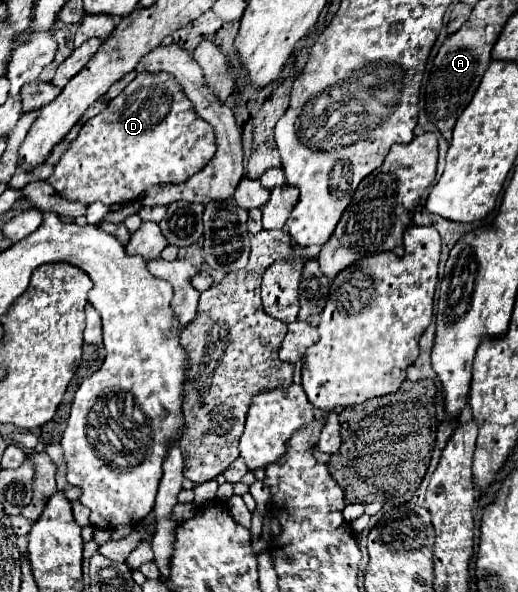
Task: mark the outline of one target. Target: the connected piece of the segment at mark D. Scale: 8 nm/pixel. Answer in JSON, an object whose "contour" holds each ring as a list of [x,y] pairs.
{"contour":[[[138,73],[102,113],[82,125],[70,149],[54,165],[48,183],[68,201],[124,205],[152,185],[186,181],[214,153],[214,129],[196,115],[182,87],[168,73]]]}

